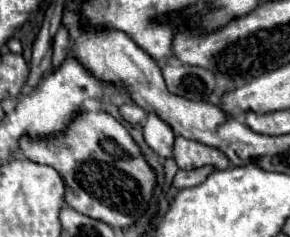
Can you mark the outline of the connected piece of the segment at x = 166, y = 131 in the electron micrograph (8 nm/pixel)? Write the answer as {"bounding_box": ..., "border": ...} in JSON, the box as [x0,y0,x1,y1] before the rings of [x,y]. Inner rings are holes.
{"bounding_box":[144,113,174,157],"border":[[[148,113],[146,125],[144,125],[144,139],[160,157],[172,157],[174,131],[156,113]]]}

